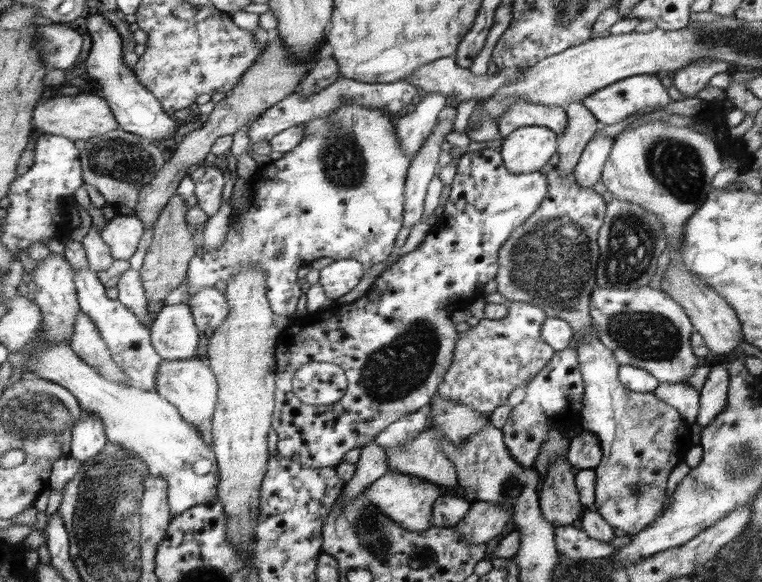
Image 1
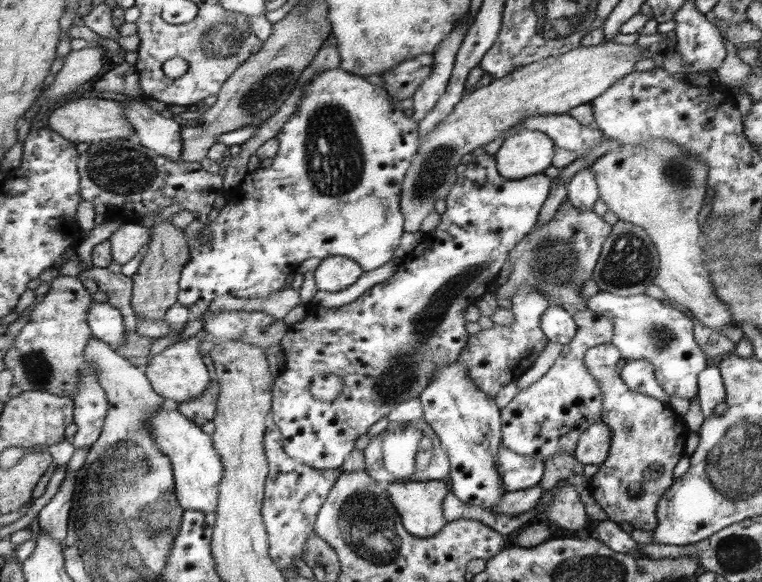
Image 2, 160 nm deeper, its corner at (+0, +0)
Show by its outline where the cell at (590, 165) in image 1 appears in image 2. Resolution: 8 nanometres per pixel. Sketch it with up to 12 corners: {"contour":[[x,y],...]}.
{"contour":[[591,166],[566,185],[567,200],[577,210],[590,210],[599,198]]}

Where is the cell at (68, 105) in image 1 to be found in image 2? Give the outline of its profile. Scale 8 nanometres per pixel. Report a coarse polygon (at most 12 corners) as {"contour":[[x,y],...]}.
{"contour":[[97,96],[54,109],[48,128],[75,143],[128,139],[120,101]]}

